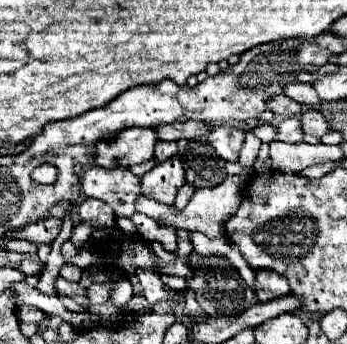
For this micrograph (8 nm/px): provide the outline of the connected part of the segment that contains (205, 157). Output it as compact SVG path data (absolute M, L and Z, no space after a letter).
M202 138L178 140L178 156L184 160L186 180L196 188L212 188L226 176L224 158Z

